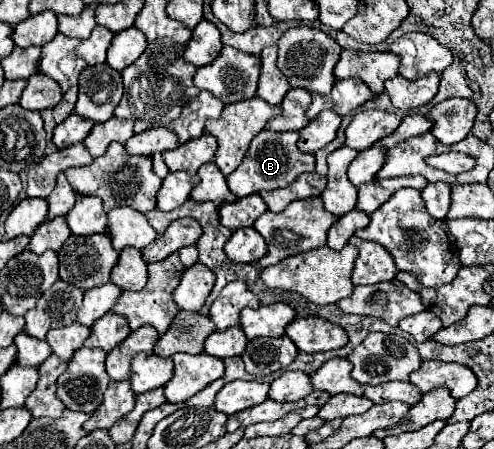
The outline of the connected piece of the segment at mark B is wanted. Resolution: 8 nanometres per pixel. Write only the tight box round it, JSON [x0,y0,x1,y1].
[226,130,314,196]

